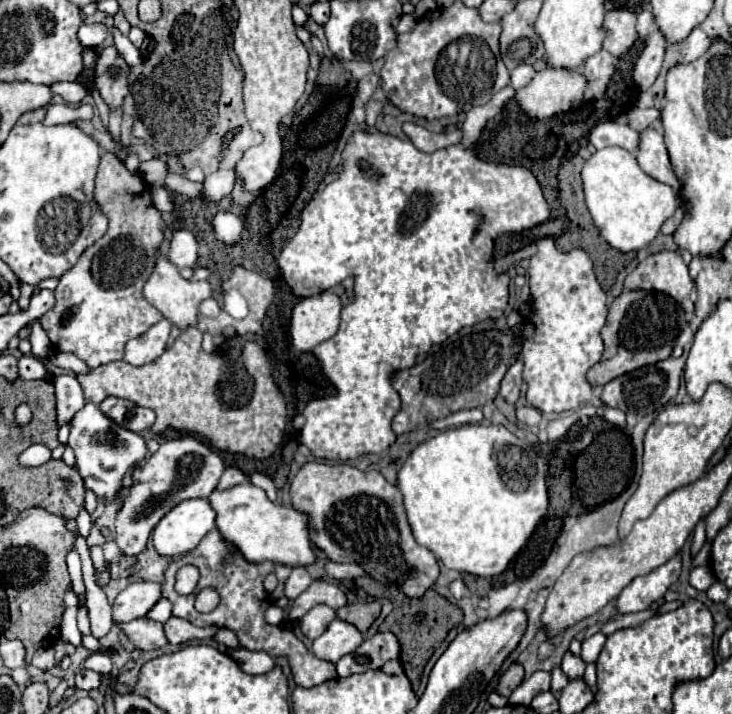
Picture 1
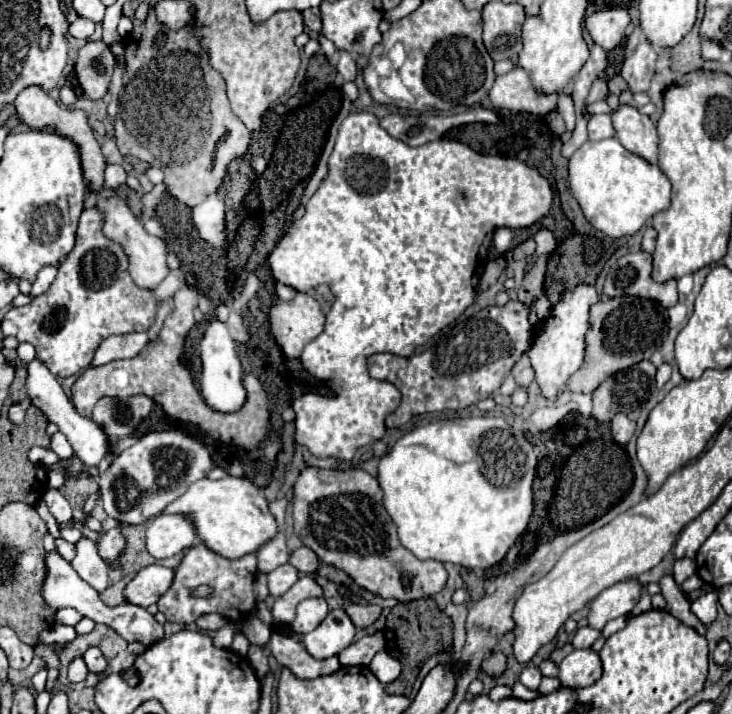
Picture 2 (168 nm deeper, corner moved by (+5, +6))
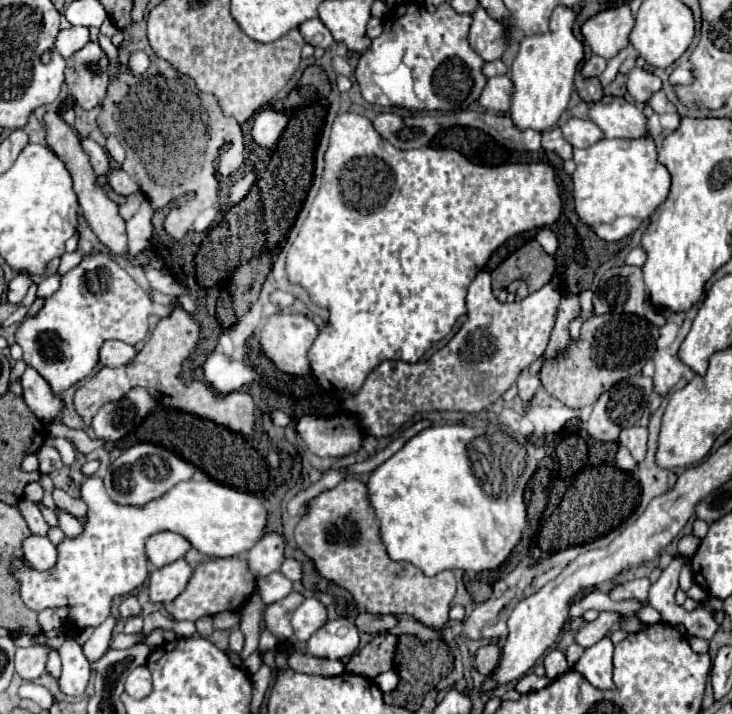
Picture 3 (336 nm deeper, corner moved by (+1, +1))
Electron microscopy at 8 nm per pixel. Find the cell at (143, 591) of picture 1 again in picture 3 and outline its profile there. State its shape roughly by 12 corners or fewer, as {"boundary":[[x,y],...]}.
{"boundary":[[183,558],[149,576],[149,600],[167,604],[193,570]]}

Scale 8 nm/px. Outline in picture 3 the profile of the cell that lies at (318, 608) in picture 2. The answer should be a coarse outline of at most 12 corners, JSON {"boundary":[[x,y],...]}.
{"boundary":[[307,598],[291,618],[297,640],[327,622],[327,608]]}

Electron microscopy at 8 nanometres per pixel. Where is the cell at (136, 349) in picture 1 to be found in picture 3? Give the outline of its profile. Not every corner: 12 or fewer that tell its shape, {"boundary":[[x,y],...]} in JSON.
{"boundary":[[109,340],[99,362],[109,368],[129,364],[137,356],[135,346]]}

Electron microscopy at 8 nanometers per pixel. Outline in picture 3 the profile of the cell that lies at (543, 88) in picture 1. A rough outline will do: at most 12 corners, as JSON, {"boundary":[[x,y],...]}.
{"boundary":[[509,76],[487,80],[479,104],[485,110],[509,112],[513,82]]}

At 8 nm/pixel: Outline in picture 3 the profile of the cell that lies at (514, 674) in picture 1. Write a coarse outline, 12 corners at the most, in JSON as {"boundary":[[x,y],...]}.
{"boundary":[[485,646],[477,652],[475,666],[481,674],[491,674],[501,652],[497,646]]}

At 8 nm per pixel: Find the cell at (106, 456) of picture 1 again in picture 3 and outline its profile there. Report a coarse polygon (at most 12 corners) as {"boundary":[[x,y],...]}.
{"boundary":[[35,368],[21,384],[25,404],[41,422],[63,414],[65,402]]}

